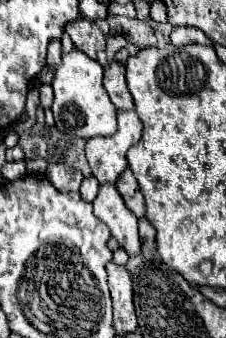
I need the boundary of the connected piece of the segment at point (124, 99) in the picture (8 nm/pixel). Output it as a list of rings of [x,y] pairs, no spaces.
[[[124,46],[114,60],[110,62],[110,66],[104,70],[104,88],[112,100],[112,104],[120,110],[134,110],[134,102],[132,96],[128,92],[126,86],[126,78],[124,78],[124,66],[126,60],[136,54],[136,46]]]

